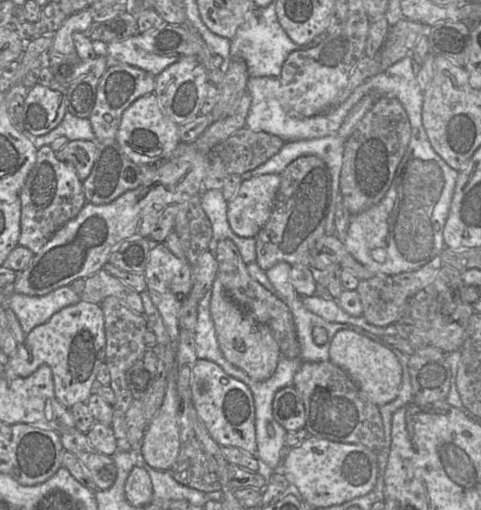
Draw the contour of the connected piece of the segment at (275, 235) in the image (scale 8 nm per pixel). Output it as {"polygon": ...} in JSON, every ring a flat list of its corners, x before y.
{"polygon":[[301,156,280,174,280,185,271,215,256,236,256,263,265,271,279,262,310,267,311,252,325,233,331,208,331,175,317,156]]}

